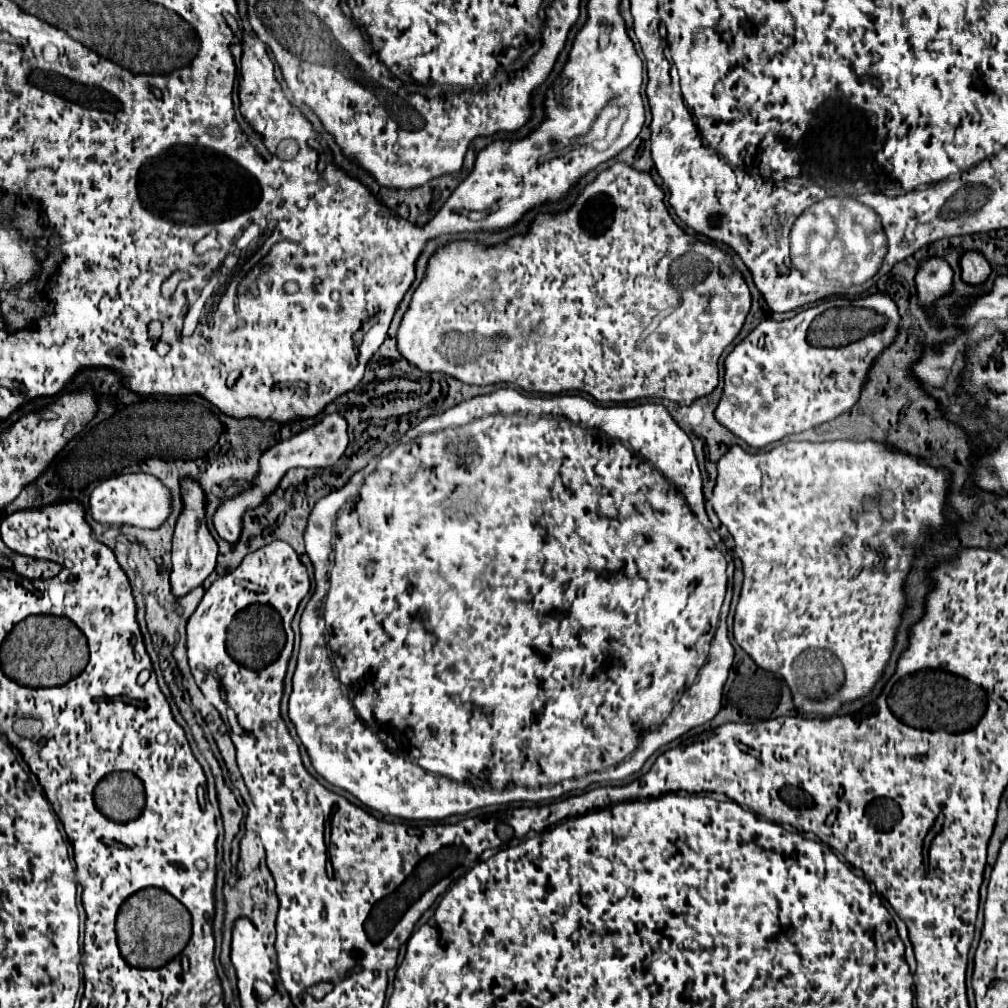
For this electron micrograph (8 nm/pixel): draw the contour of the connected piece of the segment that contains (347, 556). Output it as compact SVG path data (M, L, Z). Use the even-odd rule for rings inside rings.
M500 388L500 390L494 390L494 392L490 392L490 394L482 394L482 396L474 396L474 398L470 398L470 400L464 400L464 402L460 402L460 404L456 404L456 406L452 406L452 408L448 408L448 410L444 410L444 412L440 412L440 414L434 414L434 416L428 416L428 418L426 418L426 420L424 420L424 422L420 422L420 424L418 424L418 426L416 426L416 427L413 427L413 428L411 428L411 429L410 429L410 430L409 430L409 431L408 431L408 432L407 432L407 433L406 433L406 434L405 434L405 435L404 435L404 436L403 436L403 437L402 437L402 438L400 438L400 440L398 440L398 441L397 441L397 442L394 442L394 443L393 443L393 444L391 444L391 445L390 445L390 446L388 446L388 447L387 447L387 448L386 448L386 449L385 449L385 450L384 450L384 451L383 451L383 452L382 452L382 454L380 454L380 456L377 456L377 457L375 457L375 458L374 458L374 459L372 459L372 460L371 460L371 461L370 461L370 463L369 463L369 464L368 464L368 465L367 465L367 466L366 466L366 467L365 467L365 468L364 468L364 469L362 469L362 470L360 470L360 471L358 471L358 472L356 472L356 473L355 473L355 474L354 474L354 475L353 475L353 476L352 476L352 478L350 478L350 479L349 479L349 480L348 480L348 482L346 482L346 484L344 484L344 486L342 486L342 488L338 488L338 490L334 490L334 492L330 492L330 494L328 494L328 496L324 496L324 498L320 498L320 500L318 500L318 502L316 502L316 506L314 506L314 510L312 510L312 514L310 514L310 518L308 518L308 526L306 526L306 530L304 530L304 540L306 540L306 554L308 554L308 556L310 556L310 560L312 560L312 564L314 564L314 580L316 580L316 592L314 592L314 594L312 594L312 598L310 598L310 602L308 602L308 604L306 604L306 608L304 608L304 612L302 612L302 622L300 622L300 632L302 632L302 642L300 642L300 652L298 652L298 666L296 666L296 672L294 672L294 690L292 690L292 694L290 694L290 720L292 720L292 722L294 722L294 726L296 726L296 732L298 732L298 736L300 736L300 740L302 740L302 744L304 744L304 746L306 746L306 750L308 750L308 754L310 754L310 760L312 760L312 764L314 764L314 770L316 770L316 772L318 772L318 774L320 774L320 776L322 776L322 778L324 778L324 780L328 780L328 782L330 782L330 784L332 784L332 786L338 786L338 788L342 788L342 790L348 790L348 792L350 792L350 794L352 794L352 796L356 796L356 798L358 798L358 800L360 800L360 802L362 802L362 804L364 804L364 806L368 806L368 808L372 808L372 810L378 810L378 812L382 812L382 814L386 814L386 816L396 816L396 818L404 818L404 820L442 820L442 818L446 818L446 816L452 816L452 814L466 814L466 812L470 812L470 810L474 810L474 808L482 808L482 806L490 806L490 804L508 804L508 802L540 802L540 800L552 800L552 798L560 798L560 796L562 796L562 794L564 794L564 792L570 792L570 790L584 790L584 788L588 788L588 786L590 786L590 784L596 784L596 782L606 782L606 780L624 780L624 778L628 778L628 776L630 776L630 774L634 774L634 772L638 772L638 770L640 770L640 768L642 768L642 766L644 766L644 762L646 762L646 760L648 760L648 758L650 758L650 756L652 756L652 754L654 754L654 752L656 752L656 750L658 750L658 748L662 748L662 746L664 746L664 744L668 744L668 742L672 742L672 740L676 740L676 738L678 738L678 736L682 736L682 734L686 734L686 732L688 732L688 730L692 730L692 728L696 728L696 726L702 726L702 724L704 724L704 722L708 722L708 720L712 720L712 718L714 718L714 716L716 716L716 714L718 714L718 710L720 710L720 706L722 706L722 688L724 688L724 682L726 682L726 680L728 680L728 672L730 672L730 666L732 666L732 660L734 660L734 648L732 648L732 644L730 644L730 638L728 638L728 626L726 626L726 618L724 618L724 620L722 620L722 618L720 618L720 624L718 624L718 614L720 614L720 608L722 608L722 602L724 602L724 594L726 594L726 560L724 560L724 556L722 556L722 552L720 552L720 550L718 550L718 548L716 548L716 544L714 544L714 540L712 540L712 538L710 538L710 534L708 534L708 532L710 532L710 534L712 534L712 536L714 536L714 538L716 538L716 540L720 540L720 536L718 536L718 534L716 534L716 530L714 530L714 526L712 526L712 522L710 522L710 518L708 518L708 514L706 514L706 508L704 508L704 494L702 494L702 476L700 476L700 468L698 468L698 462L696 462L696 456L694 456L694 450L692 450L692 442L690 442L690 438L688 438L688 434L686 434L686 432L684 432L684 430L682 430L682 428L680 428L680 426L678 426L678 424L676 424L676 422L674 422L674 418L672 418L672 416L670 416L670 414L668 414L668 410L666 410L666 408L664 408L664 406L662 406L662 404L654 404L654 402L646 402L646 404L638 404L638 406L596 406L596 404L594 404L594 402L590 402L590 400L586 400L586 398L582 398L582 396L570 396L570 394L562 394L562 396L544 396L544 398L530 398L530 396L524 396L524 394L520 394L520 392L518 392L518 390L514 390L514 388ZM548 414L554 414L554 416L564 416L564 418L536 418L536 416L548 416ZM586 426L588 426L588 428L600 428L600 430L602 430L602 432L606 432L606 434L608 434L608 436L610 436L610 438L604 438L604 434L596 434L596 430L588 430L588 428L586 428ZM568 516L572 516L572 518L574 518L574 520L576 520L576 526L586 526L586 534L568 534ZM334 522L336 522L336 526L335 526L335 531L334 531L334 542L333 542L333 543L334 543L334 566L332 566L332 568L331 568L331 570L330 570L330 581L329 581L329 580L328 580L328 571L329 571L329 570L328 570L328 568L330 568L330 552L332 552L332 526L334 526ZM326 630L327 630L327 634L328 634L328 637L327 637L327 638L328 638L328 646L329 646L329 648L330 648L330 650L332 650L332 654L334 654L334 666L336 666L336 668L338 668L338 678L340 678L340 682L342 682L342 684L344 684L344 686L346 686L346 690L348 690L348 696L350 696L350 699L349 699L349 698L348 698L348 696L347 696L347 693L346 693L346 692L345 692L345 690L344 690L344 688L342 688L342 686L340 686L340 682L338 682L338 678L336 678L336 672L334 672L334 666L332 666L332 660L330 660L330 654L328 654L328 646L326 646L326 634L324 634L324 632L326 632ZM608 766L616 766L616 768L614 768L614 770L604 770L604 774L590 774L590 772L598 772L598 770L602 770L602 768L608 768Z

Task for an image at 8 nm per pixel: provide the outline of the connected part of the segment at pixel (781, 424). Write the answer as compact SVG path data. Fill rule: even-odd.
M872 294L854 300L854 304L850 304L850 300L852 298L830 298L818 306L802 310L790 320L764 320L762 324L758 324L728 354L724 362L724 392L718 408L714 410L716 420L734 436L742 438L748 446L764 448L770 442L778 442L784 436L812 430L824 422L834 420L844 410L850 410L856 404L856 398L860 398L860 386L864 386L868 366L872 366L876 354L880 354L884 346L892 344L898 334L900 322L898 308L888 294Z

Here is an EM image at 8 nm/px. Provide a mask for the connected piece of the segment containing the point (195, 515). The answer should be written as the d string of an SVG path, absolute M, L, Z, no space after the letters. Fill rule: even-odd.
M182 480L182 498L184 498L184 510L178 518L176 530L174 530L174 544L172 544L172 570L170 570L170 584L172 594L176 598L186 596L190 590L198 588L214 570L216 556L218 556L218 544L212 538L212 534L206 528L206 516L204 516L204 492L194 480Z

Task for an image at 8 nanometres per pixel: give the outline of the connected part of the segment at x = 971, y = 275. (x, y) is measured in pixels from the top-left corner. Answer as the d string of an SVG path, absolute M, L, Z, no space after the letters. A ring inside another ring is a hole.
M968 250L960 256L960 268L962 268L962 280L968 284L982 284L990 274L990 264L984 258L982 252Z

